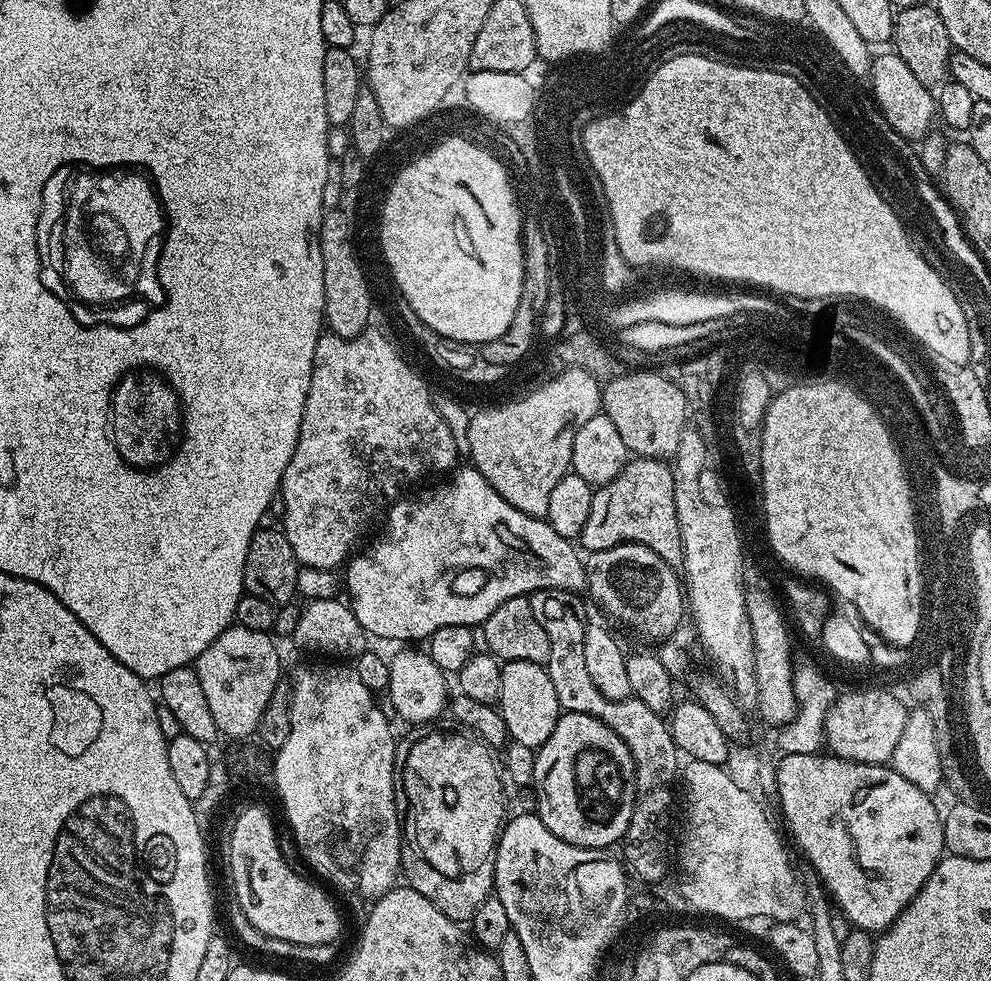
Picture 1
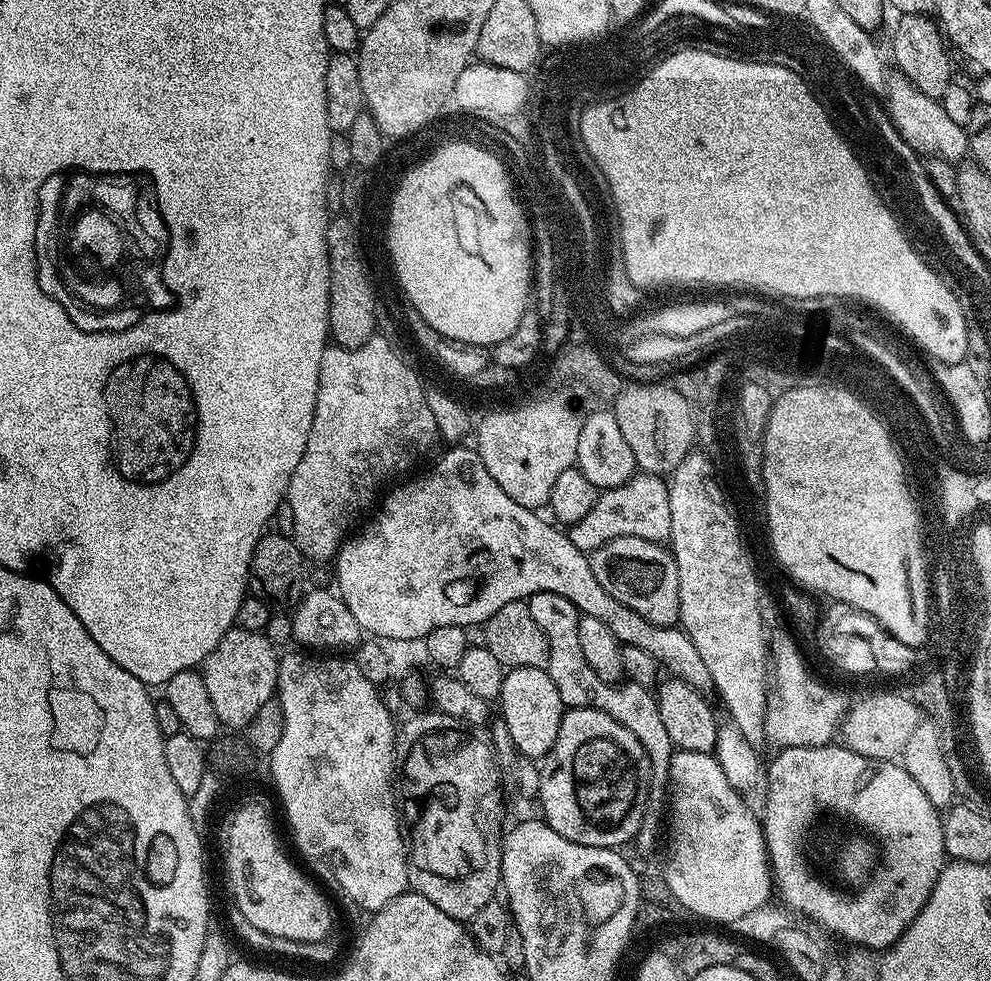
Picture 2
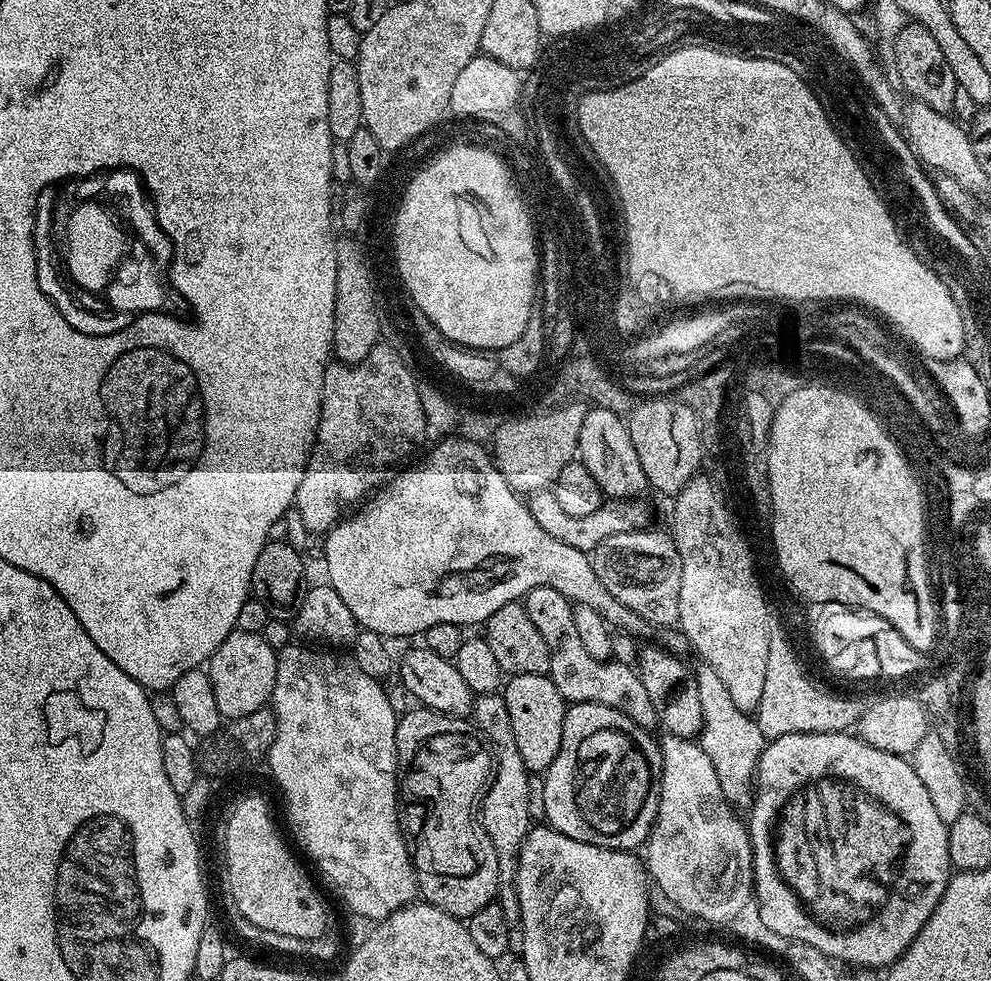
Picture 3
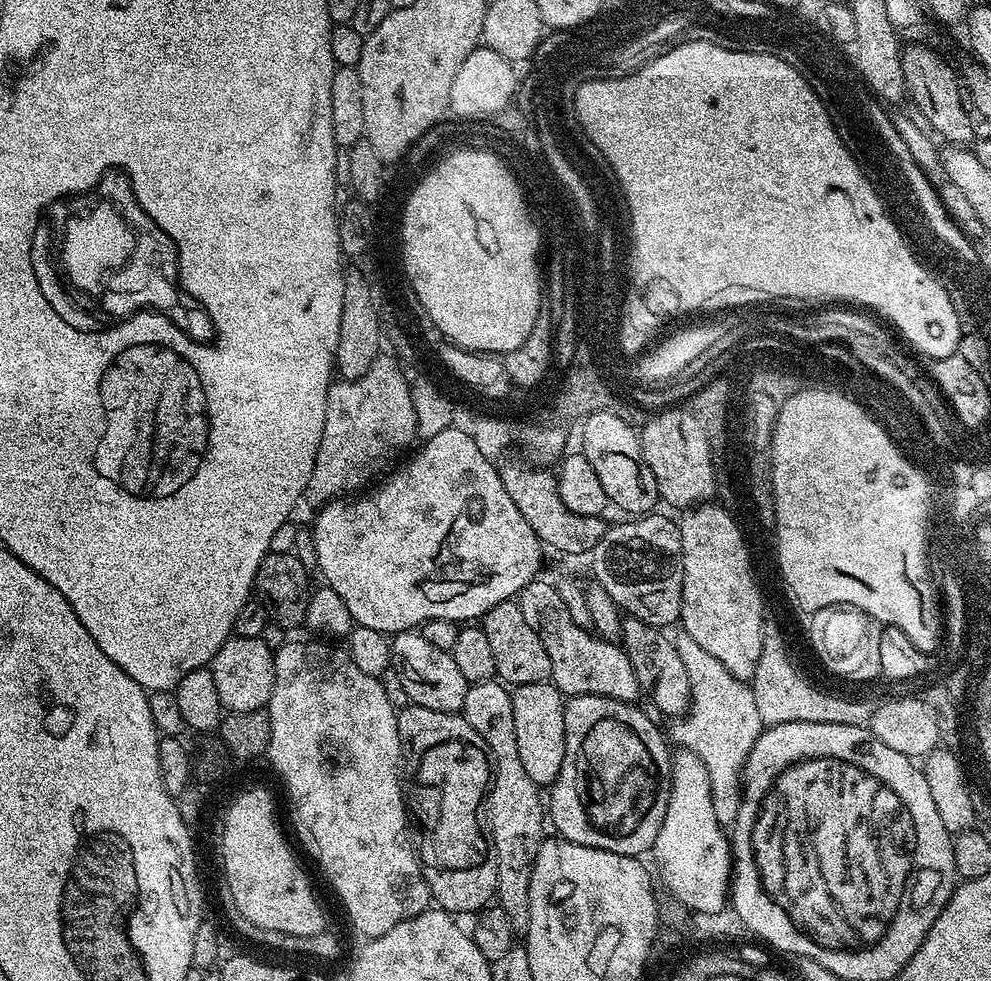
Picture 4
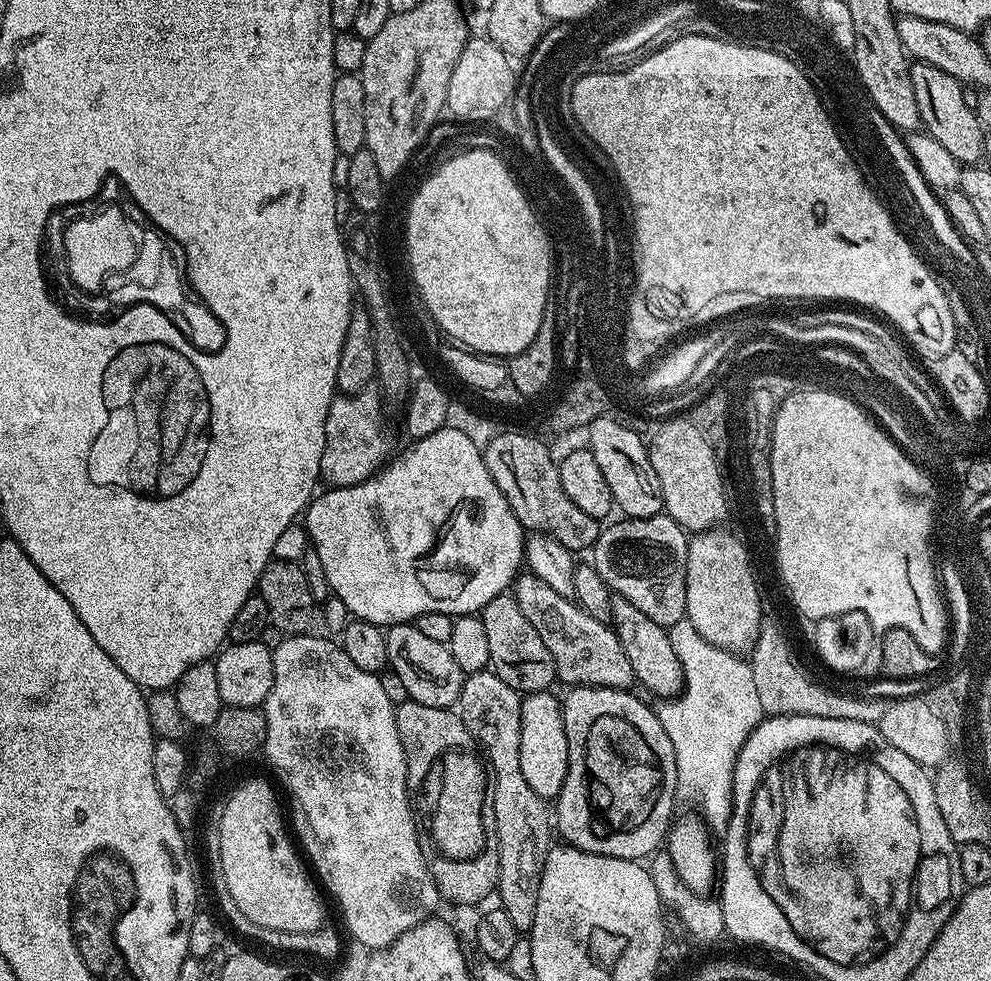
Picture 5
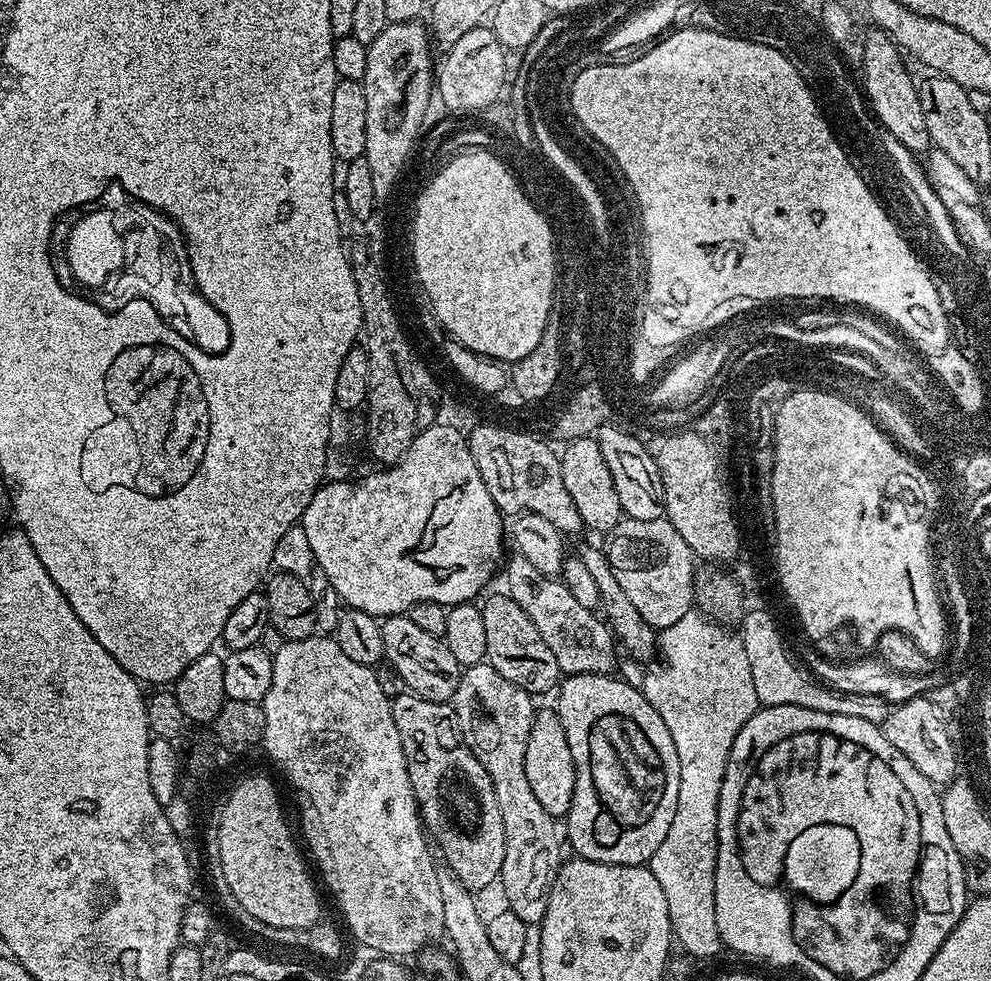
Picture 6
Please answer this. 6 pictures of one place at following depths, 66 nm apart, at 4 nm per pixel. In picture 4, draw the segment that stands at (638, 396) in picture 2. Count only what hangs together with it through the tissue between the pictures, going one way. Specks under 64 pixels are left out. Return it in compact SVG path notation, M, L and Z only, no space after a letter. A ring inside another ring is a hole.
M669 413L660 416L660 419L653 420L647 428L639 429L640 445L642 446L642 458L646 466L650 466L650 474L654 474L654 482L658 482L660 499L666 505L673 504L679 510L687 510L699 500L700 496L708 495L709 488L712 488L711 469L708 468L708 450L705 448L704 435L701 435L700 428L691 416L683 413Z

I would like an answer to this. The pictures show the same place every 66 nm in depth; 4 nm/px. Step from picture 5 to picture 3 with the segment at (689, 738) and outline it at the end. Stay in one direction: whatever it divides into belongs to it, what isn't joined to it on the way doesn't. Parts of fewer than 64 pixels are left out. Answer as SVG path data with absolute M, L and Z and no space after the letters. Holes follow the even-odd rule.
M707 666L695 669L698 682L698 698L702 698L702 730L698 743L710 758L714 766L714 774L718 774L718 783L722 785L722 794L733 809L751 809L756 783L756 767L760 765L760 756L766 743L762 730L756 725L755 719L749 713L743 712L734 698L726 690L722 678L714 674Z

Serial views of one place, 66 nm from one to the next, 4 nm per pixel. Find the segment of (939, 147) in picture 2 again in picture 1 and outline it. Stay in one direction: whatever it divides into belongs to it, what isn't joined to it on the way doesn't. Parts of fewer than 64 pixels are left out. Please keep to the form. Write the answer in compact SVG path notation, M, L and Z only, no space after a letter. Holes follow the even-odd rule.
M884 50L872 61L870 75L872 75L872 88L870 84L870 95L880 108L880 114L886 122L898 134L902 134L909 142L919 141L927 132L934 128L934 122L938 116L938 100L933 89L927 84L918 82L914 78L914 70L902 62L902 58L897 56L895 51Z

